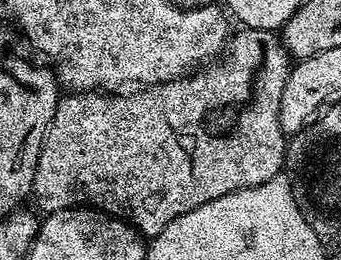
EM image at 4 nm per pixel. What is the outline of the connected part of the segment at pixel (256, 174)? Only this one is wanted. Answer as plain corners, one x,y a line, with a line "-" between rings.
246,27
232,32
229,42
222,54
221,62
211,63
190,75
177,81
163,81
160,85
149,85
124,92
122,95
112,95
107,91
71,91
60,96
59,106
47,128
47,134
41,147
41,155
37,163
37,171
33,175
33,201
43,208
44,214
90,207
126,221
132,229
138,231
144,238
150,239
161,235
173,219
201,207
205,203
213,203
213,199
221,199
221,195
236,193
242,189
252,189
261,183
269,183
269,179
280,176
284,172
287,160
288,138
281,131
279,112
281,111
281,95
285,92
285,83
291,74
293,58
283,46
280,34
270,29
248,29

